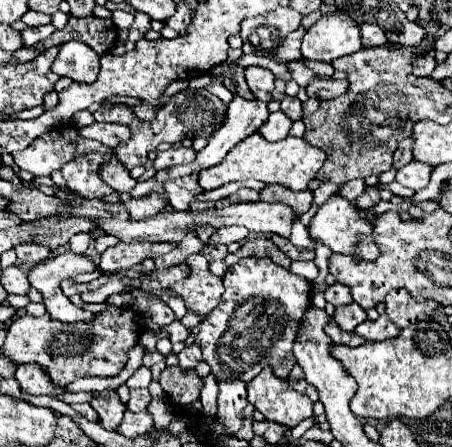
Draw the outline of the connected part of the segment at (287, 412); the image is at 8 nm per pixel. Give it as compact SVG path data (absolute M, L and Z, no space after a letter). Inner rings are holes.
M263 369L249 385L249 403L263 413L267 421L275 421L293 429L307 417L313 417L313 403L303 393L297 393L285 379L273 375L271 369Z

